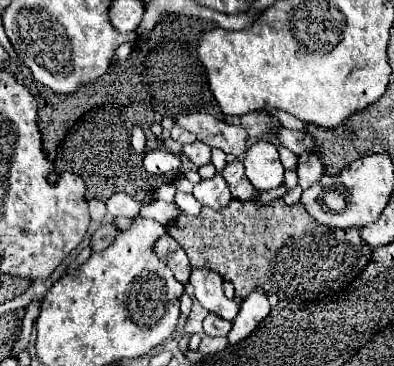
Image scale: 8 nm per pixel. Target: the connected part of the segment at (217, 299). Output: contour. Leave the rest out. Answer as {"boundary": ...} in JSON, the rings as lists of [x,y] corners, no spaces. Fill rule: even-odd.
{"boundary":[[[192,269],[190,279],[188,279],[202,307],[206,307],[210,313],[226,321],[232,321],[238,315],[240,303],[224,297],[223,282],[223,278],[212,269]]]}

